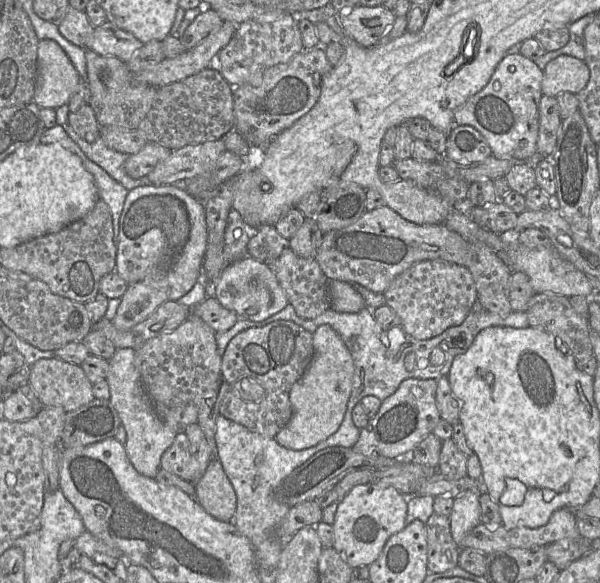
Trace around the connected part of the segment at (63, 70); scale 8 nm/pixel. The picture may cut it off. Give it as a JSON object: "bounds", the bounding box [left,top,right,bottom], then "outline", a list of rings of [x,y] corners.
{"bounds":[33,40,83,109],"outline":[[[40,40],[37,51],[37,81],[33,101],[39,108],[57,109],[66,105],[70,97],[83,89],[83,82],[65,51],[53,40]]]}

